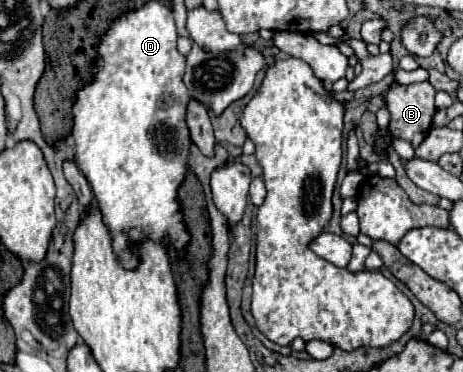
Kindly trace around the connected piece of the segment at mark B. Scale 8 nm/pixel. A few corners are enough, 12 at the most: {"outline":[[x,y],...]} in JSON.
{"outline":[[429,81],[385,93],[391,121],[375,133],[383,159],[393,139],[417,149],[437,113]]}

